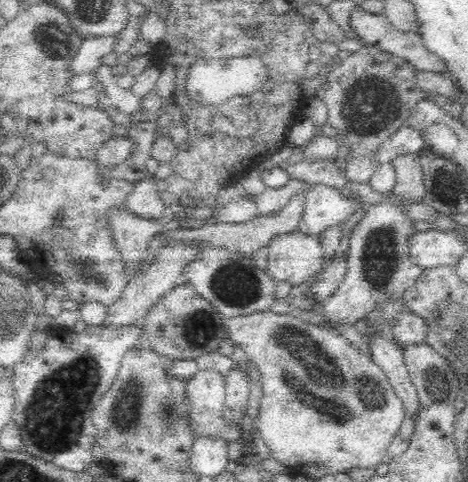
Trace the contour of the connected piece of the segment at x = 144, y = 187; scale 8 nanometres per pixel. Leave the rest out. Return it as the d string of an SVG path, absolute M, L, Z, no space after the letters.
M147 177L134 183L126 198L125 209L144 220L160 220L164 216L165 204L159 195L156 180Z

